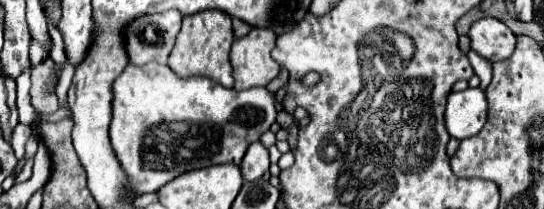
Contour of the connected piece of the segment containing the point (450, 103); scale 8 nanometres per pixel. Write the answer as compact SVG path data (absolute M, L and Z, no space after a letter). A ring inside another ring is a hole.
M480 87L466 89L458 93L450 93L446 101L446 129L450 137L466 139L476 135L488 117L488 101L484 97L484 91Z

